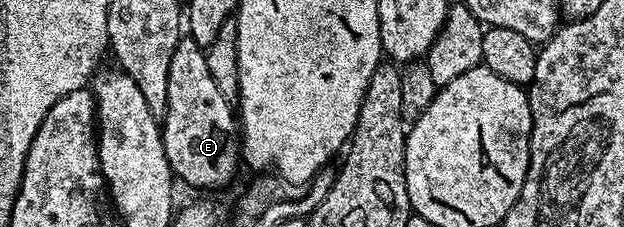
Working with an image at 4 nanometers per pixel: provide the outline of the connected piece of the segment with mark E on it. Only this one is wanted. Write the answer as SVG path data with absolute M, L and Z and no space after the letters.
M183 38L179 40L176 50L172 50L172 66L168 66L166 115L161 117L160 127L168 166L181 183L183 180L194 188L222 188L237 174L240 165L240 124L231 101L226 100L216 87L216 78L212 78L208 70L206 53L195 40Z

